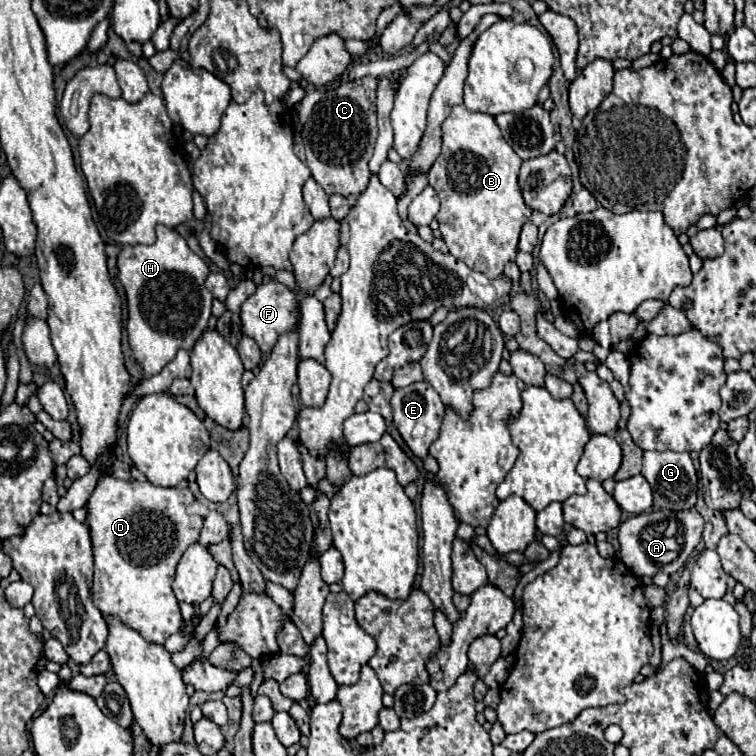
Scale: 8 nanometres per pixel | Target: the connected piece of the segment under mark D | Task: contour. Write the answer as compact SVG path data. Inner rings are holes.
M111 474L99 478L89 502L87 522L93 540L95 554L95 576L93 576L93 602L103 614L119 616L127 626L137 630L145 640L163 644L171 634L181 630L181 612L177 598L173 596L171 582L175 578L175 566L181 552L199 538L203 524L201 516L189 514L187 506L193 502L189 488L161 488L151 482L123 482Z

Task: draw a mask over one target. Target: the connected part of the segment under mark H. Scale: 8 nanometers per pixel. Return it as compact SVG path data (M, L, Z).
M157 226L157 240L151 246L123 246L117 256L119 266L119 280L127 294L127 308L129 308L129 320L127 320L127 338L129 346L137 358L137 362L145 370L145 378L157 374L173 356L177 350L191 350L197 338L207 328L207 320L211 316L211 292L205 288L205 276L209 274L209 268L205 260L201 260L193 250L189 250L187 242L167 226Z

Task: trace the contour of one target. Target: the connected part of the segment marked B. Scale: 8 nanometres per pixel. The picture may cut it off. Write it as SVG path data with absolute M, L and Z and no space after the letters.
M463 104L451 110L441 130L443 130L441 156L427 174L429 186L433 186L441 198L441 210L437 214L441 236L449 252L459 260L463 260L471 270L483 272L489 278L497 278L503 274L503 266L509 260L515 260L521 226L531 216L531 208L525 206L517 184L523 160L513 152L513 148L509 148L509 144L505 144L493 116L483 112L471 112Z

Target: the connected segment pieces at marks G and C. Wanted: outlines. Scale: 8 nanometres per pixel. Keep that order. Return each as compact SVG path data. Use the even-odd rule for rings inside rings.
M645 452L643 454L643 470L641 474L653 488L655 504L663 510L689 510L695 506L697 500L697 472L689 452Z
M363 76L343 86L327 90L325 98L313 108L311 118L303 126L303 146L307 152L307 166L317 184L329 194L359 196L371 178L367 162L373 154L377 140L375 120L375 88L377 78Z

